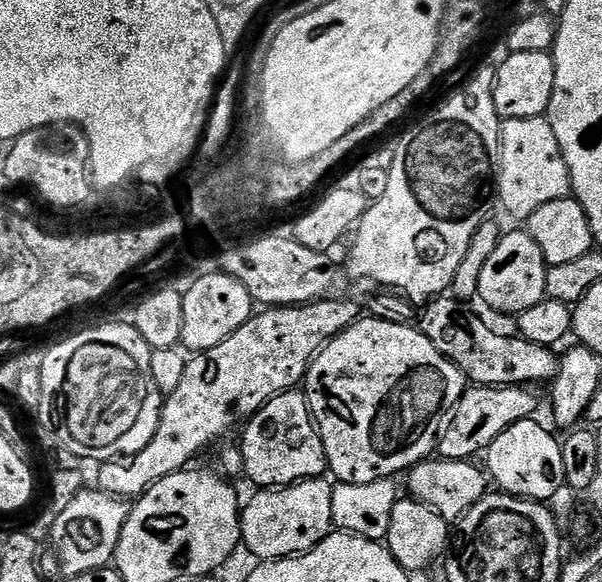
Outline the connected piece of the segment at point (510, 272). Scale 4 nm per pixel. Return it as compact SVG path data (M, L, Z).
M525 229L507 231L480 272L477 297L500 314L519 316L547 297L549 267L541 247Z

